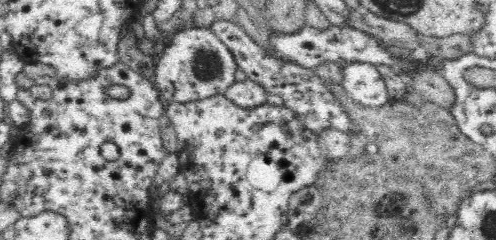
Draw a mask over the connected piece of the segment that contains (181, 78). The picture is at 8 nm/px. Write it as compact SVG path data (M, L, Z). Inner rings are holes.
M209 27L175 32L169 46L160 48L155 64L151 78L155 88L165 100L179 104L195 102L215 94L224 95L225 90L235 82L235 70L238 67L229 47Z

